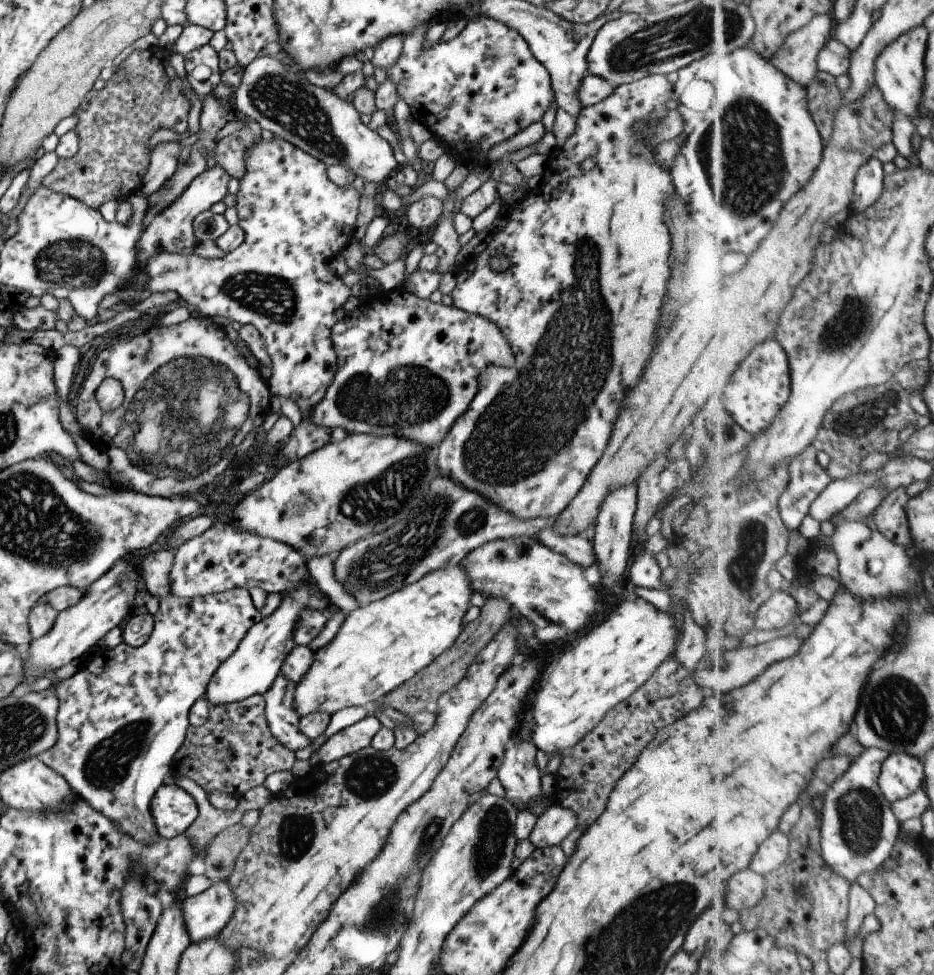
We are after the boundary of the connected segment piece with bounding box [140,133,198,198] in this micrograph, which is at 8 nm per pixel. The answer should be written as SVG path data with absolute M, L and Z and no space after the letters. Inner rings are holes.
M198 134L177 141L158 143L150 154L150 166L142 180L141 193L147 198L158 191L178 168L178 156L182 146L192 146L198 140Z

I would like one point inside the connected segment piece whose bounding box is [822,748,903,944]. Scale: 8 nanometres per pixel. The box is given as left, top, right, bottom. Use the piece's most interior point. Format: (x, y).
(860, 829)

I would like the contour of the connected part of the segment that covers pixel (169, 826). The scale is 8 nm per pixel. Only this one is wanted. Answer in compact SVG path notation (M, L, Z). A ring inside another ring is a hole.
M174 783L162 784L150 804L154 827L162 839L182 835L198 812L193 797Z

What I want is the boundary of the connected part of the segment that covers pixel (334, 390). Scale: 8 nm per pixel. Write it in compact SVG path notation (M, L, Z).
M396 288L389 291L380 290L375 295L370 295L366 299L361 299L359 307L354 311L345 313L342 320L339 320L331 330L331 339L337 354L337 366L336 374L330 388L326 391L324 398L319 403L315 403L312 412L310 412L310 422L314 422L316 426L322 426L322 428L343 428L348 435L352 434L374 434L376 436L400 436L400 438L406 438L410 442L418 442L420 446L426 446L426 448L434 448L444 440L444 436L448 434L452 424L468 410L470 402L476 396L478 392L478 376L480 372L486 368L491 369L491 366L504 366L504 368L510 368L514 366L514 354L512 354L512 348L506 340L506 336L502 334L502 330L490 322L488 318L483 316L466 312L459 309L456 305L444 305L440 303L434 303L430 299L423 299L414 294L407 292L404 288Z

